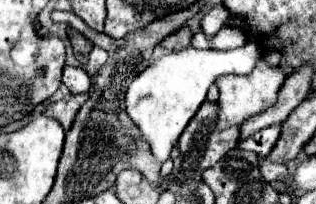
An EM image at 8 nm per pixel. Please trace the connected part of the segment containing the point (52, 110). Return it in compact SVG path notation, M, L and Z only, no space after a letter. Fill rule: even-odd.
M69 94L67 98L49 104L43 114L45 114L45 116L51 116L51 118L57 118L57 120L61 122L61 126L63 126L65 130L69 130L71 124L73 124L75 114L79 112L79 108L81 108L87 100L89 100L89 94L81 94L81 96Z

